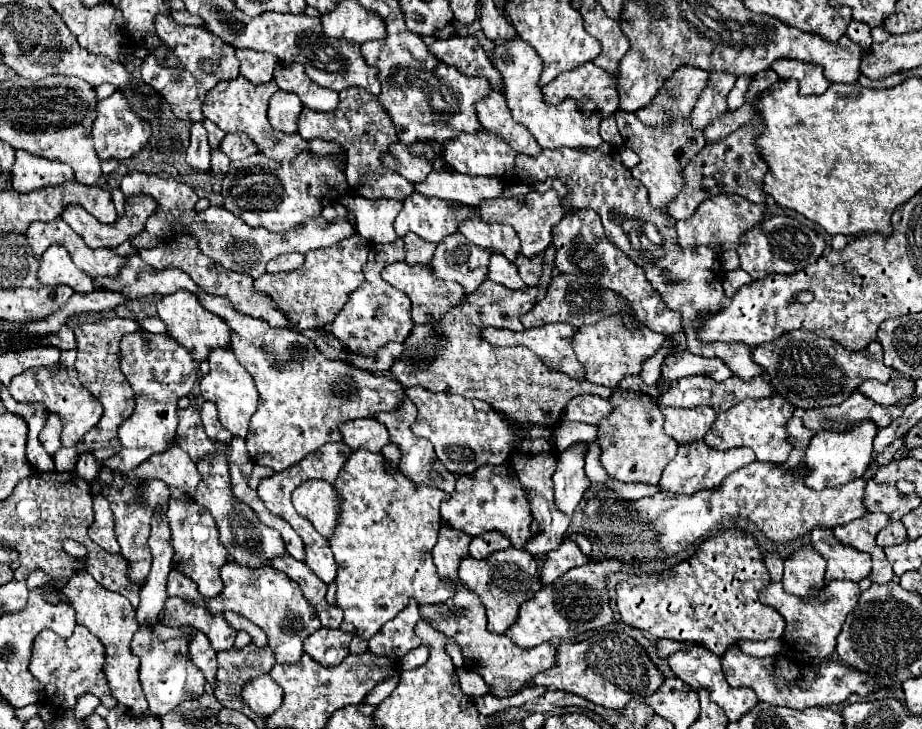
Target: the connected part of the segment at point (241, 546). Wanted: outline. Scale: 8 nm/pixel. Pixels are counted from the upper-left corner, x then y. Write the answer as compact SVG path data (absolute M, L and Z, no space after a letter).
M217 449L217 451L201 457L197 461L197 469L201 473L201 481L195 491L195 501L199 505L203 505L205 509L209 509L209 513L213 515L213 519L219 527L221 543L225 545L225 549L229 551L229 555L233 557L235 563L255 569L255 567L267 565L275 555L285 553L281 535L275 529L263 525L259 521L259 517L255 515L255 511L249 505L237 501L237 497L233 495L229 467L227 467L227 449Z

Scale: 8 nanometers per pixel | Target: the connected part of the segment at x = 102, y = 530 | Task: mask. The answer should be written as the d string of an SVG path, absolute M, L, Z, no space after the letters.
M95 495L93 497L93 511L95 511L95 521L89 527L89 537L103 547L109 553L121 553L121 547L115 539L115 531L113 531L113 513L109 507L109 501L103 495Z

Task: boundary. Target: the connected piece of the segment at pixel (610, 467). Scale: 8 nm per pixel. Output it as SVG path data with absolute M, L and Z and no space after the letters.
M615 391L613 399L615 411L599 423L599 439L601 445L601 463L609 477L623 481L623 483L649 483L657 485L665 465L677 455L679 443L665 435L663 431L663 415L659 405L649 395L635 395L635 393L619 393Z

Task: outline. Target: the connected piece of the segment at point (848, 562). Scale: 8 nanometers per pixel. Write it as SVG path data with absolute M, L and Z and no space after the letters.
M815 527L811 531L811 545L827 561L825 583L831 579L847 579L857 583L871 573L871 557L861 555L853 547L843 547L837 541L831 543L829 527Z

